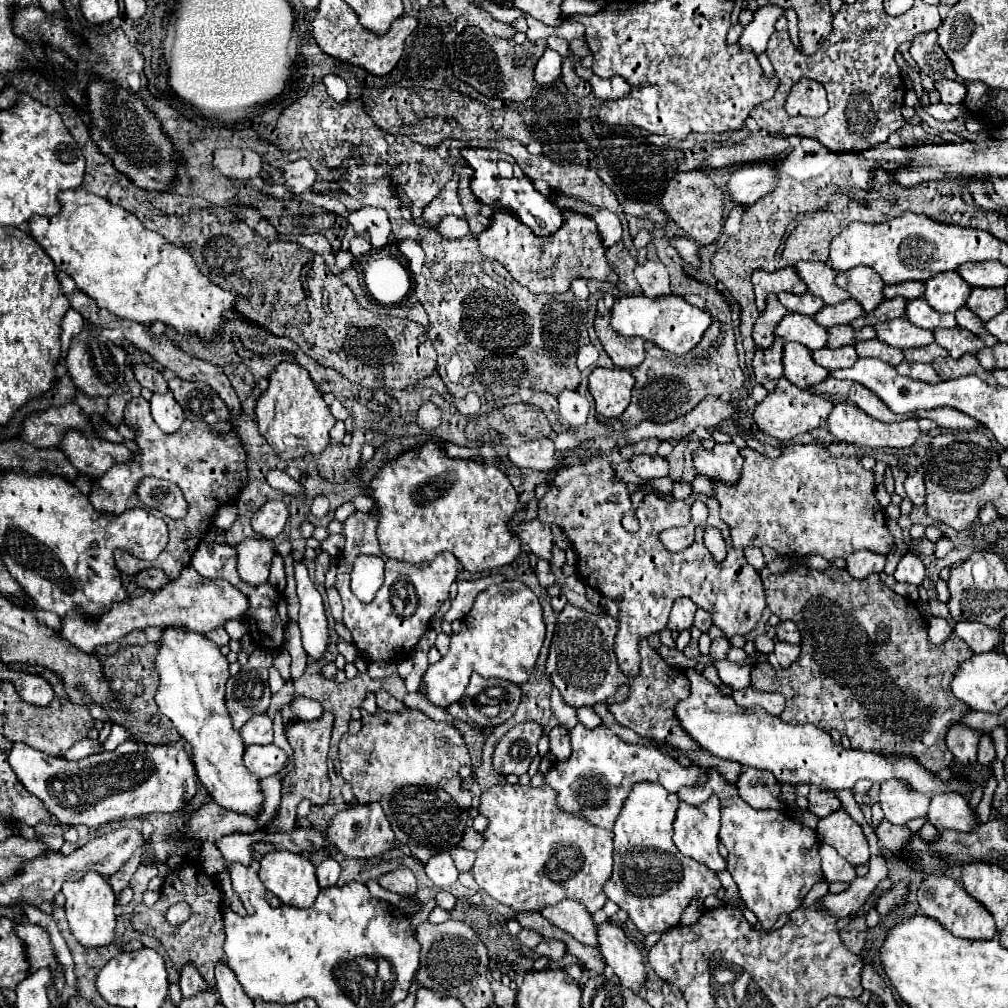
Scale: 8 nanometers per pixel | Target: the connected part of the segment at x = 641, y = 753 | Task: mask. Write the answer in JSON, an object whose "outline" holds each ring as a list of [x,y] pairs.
{"outline":[[[578,723],[570,731],[570,743],[572,755],[564,761],[554,761],[544,777],[544,785],[556,791],[556,805],[562,813],[578,815],[606,831],[612,831],[612,825],[636,783],[650,781],[662,785],[670,793],[678,793],[680,787],[702,783],[702,779],[706,777],[706,771],[702,767],[682,767],[676,759],[656,749],[624,743],[604,725],[588,729]]]}

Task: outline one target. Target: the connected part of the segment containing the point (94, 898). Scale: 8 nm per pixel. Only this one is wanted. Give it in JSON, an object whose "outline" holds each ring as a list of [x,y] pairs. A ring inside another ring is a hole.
{"outline":[[[88,871],[82,879],[64,883],[62,893],[66,897],[66,919],[70,923],[72,935],[84,947],[110,945],[114,939],[114,927],[116,927],[116,895],[108,885],[108,881],[96,871]]]}

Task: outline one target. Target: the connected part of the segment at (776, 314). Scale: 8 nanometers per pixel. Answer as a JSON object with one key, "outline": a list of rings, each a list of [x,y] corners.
{"outline":[[[768,295],[766,309],[760,313],[760,317],[756,319],[754,329],[752,329],[752,339],[758,347],[770,347],[770,341],[774,339],[774,327],[778,323],[778,319],[782,319],[782,315],[786,315],[786,313],[788,311],[780,305],[776,295]]]}

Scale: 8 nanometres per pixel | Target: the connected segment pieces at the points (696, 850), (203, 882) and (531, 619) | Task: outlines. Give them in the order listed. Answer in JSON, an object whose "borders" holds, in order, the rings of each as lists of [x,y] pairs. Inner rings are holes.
{"borders":[[[[708,799],[706,803],[698,805],[698,807],[680,801],[680,807],[678,807],[676,819],[674,819],[674,843],[684,857],[700,861],[706,867],[710,867],[712,871],[726,869],[726,861],[718,853],[718,831],[720,831],[720,803],[718,803],[718,799]]],[[[186,865],[184,869],[176,869],[166,875],[164,885],[162,885],[162,897],[160,901],[154,903],[154,907],[147,908],[142,905],[137,911],[137,906],[135,906],[132,926],[134,931],[160,939],[160,943],[164,945],[164,949],[168,951],[168,955],[172,957],[178,969],[186,963],[194,963],[198,971],[202,973],[202,977],[208,981],[210,991],[214,991],[214,967],[222,959],[222,943],[224,943],[224,921],[222,921],[220,905],[222,905],[222,893],[218,889],[218,883],[214,883],[214,879],[210,879],[196,865]],[[178,901],[186,901],[192,907],[192,915],[186,923],[172,927],[166,921],[164,913],[168,911],[170,905]]],[[[520,581],[490,585],[476,597],[474,609],[464,621],[462,631],[450,637],[448,655],[444,655],[438,663],[428,665],[426,673],[422,675],[422,685],[426,689],[424,697],[438,707],[460,701],[470,673],[498,677],[522,685],[528,681],[534,669],[542,643],[544,621],[538,597]]]]}

